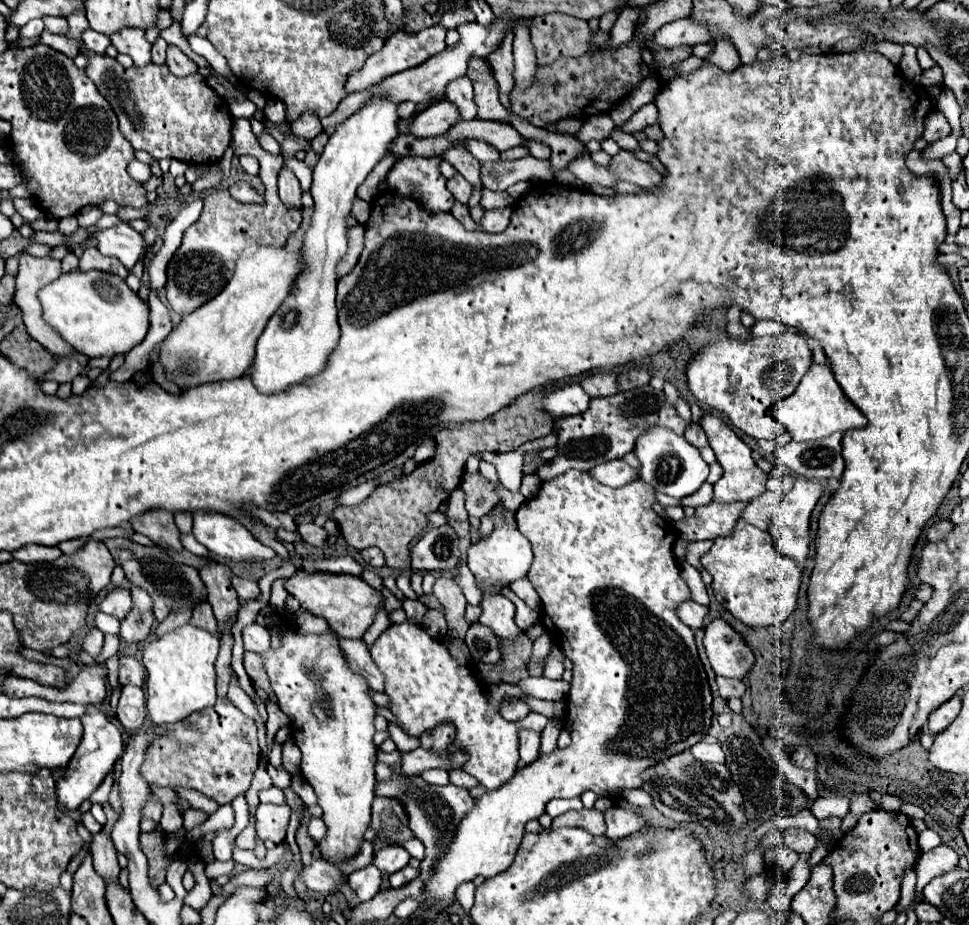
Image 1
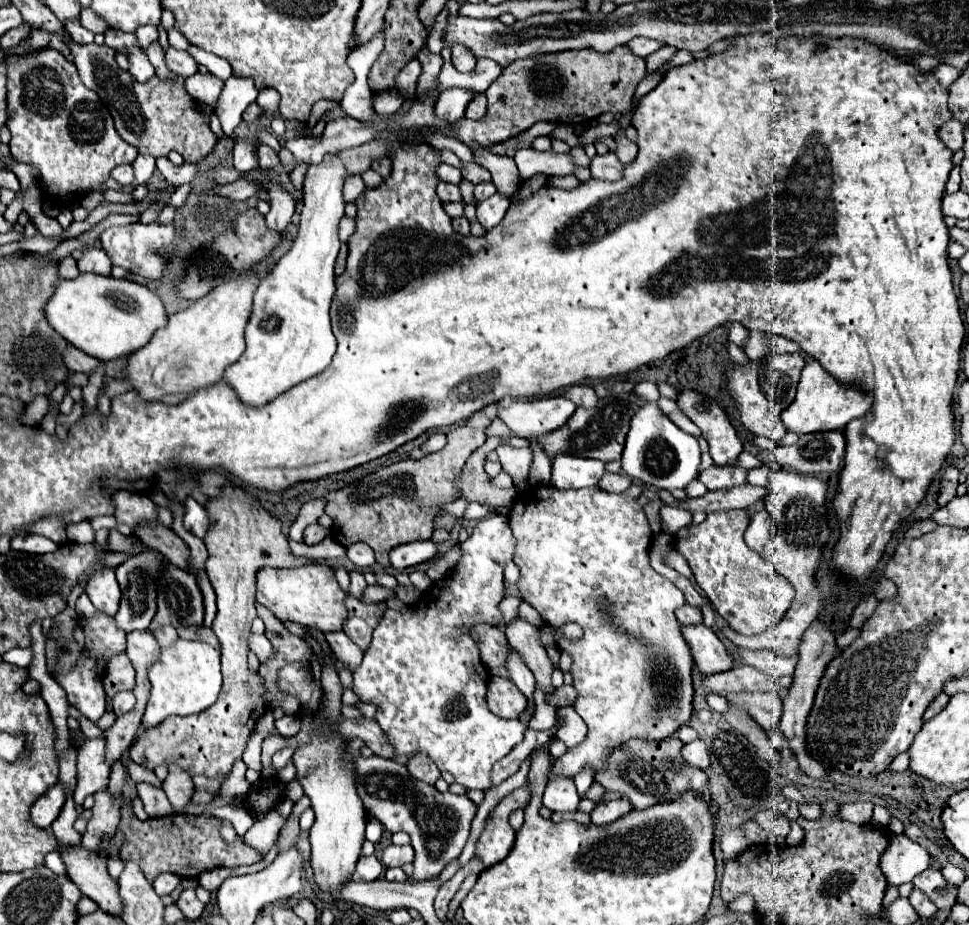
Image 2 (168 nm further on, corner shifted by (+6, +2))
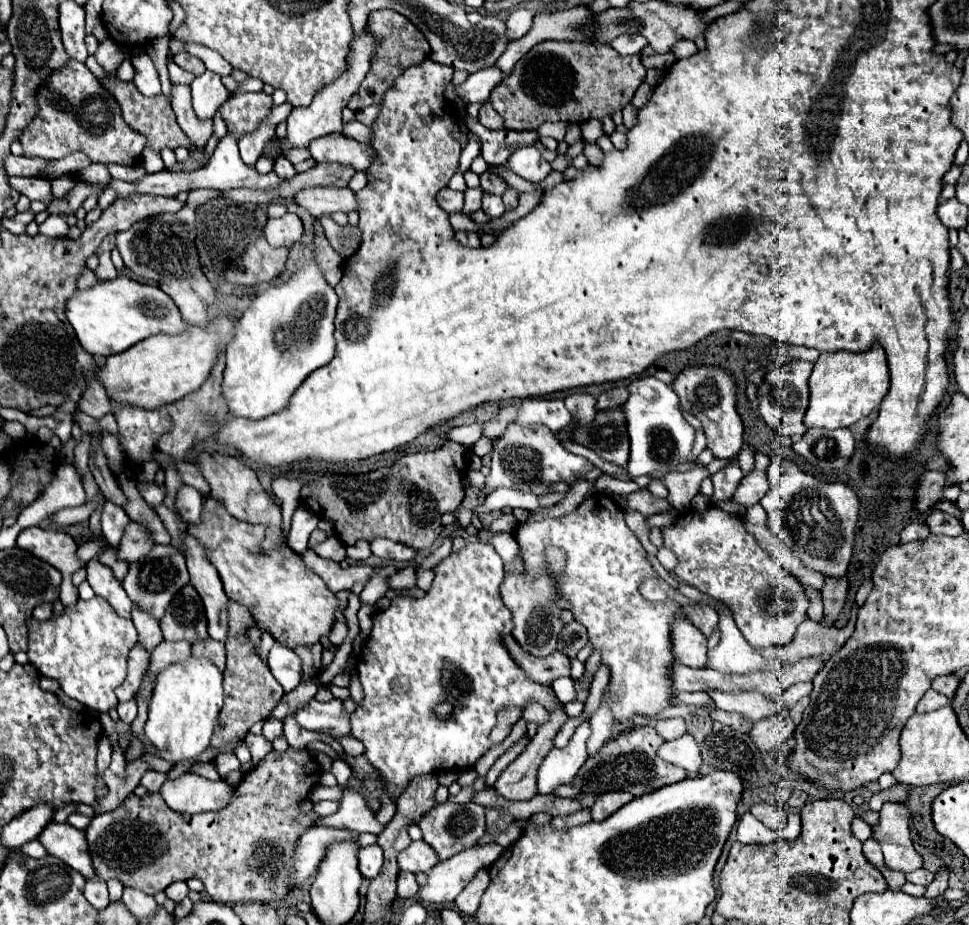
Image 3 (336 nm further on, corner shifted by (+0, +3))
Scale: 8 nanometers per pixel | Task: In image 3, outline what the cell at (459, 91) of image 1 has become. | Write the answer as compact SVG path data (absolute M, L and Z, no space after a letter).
M482 104L482 108L480 108L480 124L482 126L486 126L486 128L490 128L490 130L500 130L502 128L502 120L500 120L500 116L498 116L498 112L492 108L492 104Z

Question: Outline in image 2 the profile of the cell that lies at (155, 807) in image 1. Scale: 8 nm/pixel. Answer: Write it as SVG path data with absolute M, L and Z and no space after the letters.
M138 783L136 789L138 789L138 797L144 803L148 817L164 817L164 815L174 813L166 793L160 787L152 787L148 783Z

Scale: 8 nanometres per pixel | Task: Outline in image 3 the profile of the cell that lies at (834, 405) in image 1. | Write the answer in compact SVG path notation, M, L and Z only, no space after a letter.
M874 344L872 350L864 354L852 352L820 354L818 362L814 364L808 386L810 386L810 402L804 414L806 428L824 428L824 430L848 428L860 418L870 416L886 396L890 388L886 354L878 344Z

